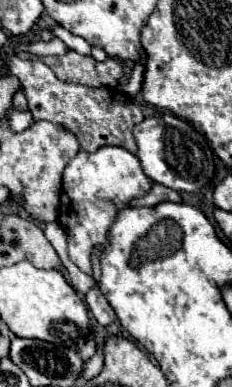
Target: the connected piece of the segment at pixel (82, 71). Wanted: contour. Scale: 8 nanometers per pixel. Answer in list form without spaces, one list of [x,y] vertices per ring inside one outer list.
[[[69,50],[63,56],[37,57],[28,52],[19,52],[18,57],[23,59],[41,59],[57,74],[59,80],[85,84],[85,86],[99,86],[99,88],[117,88],[119,80],[123,78],[123,66],[117,58],[107,58],[105,62],[97,62],[93,56],[77,54]]]

